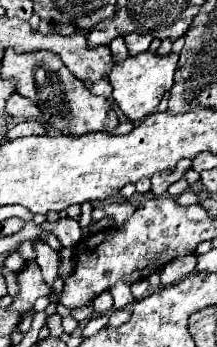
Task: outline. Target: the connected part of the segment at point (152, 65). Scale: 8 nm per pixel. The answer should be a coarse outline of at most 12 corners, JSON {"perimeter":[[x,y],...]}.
{"perimeter":[[144,51],[108,79],[132,121],[156,111],[174,83],[176,53]]}

